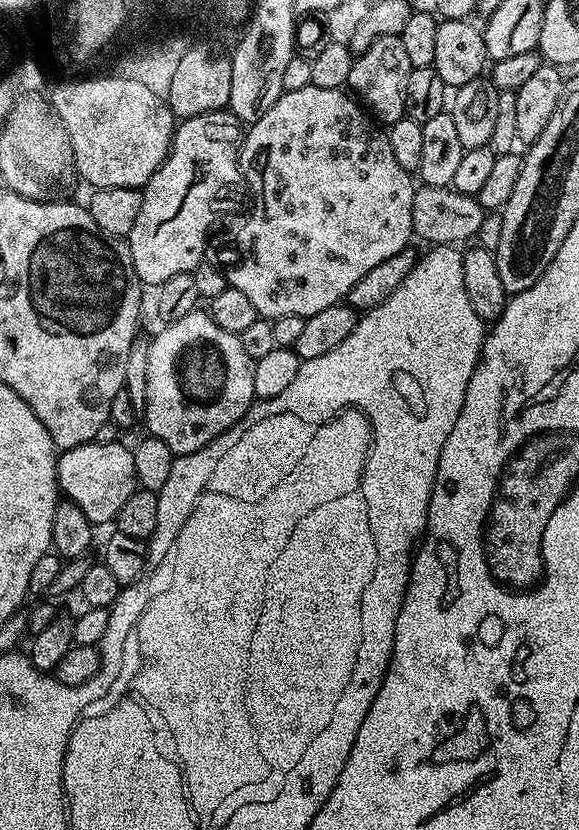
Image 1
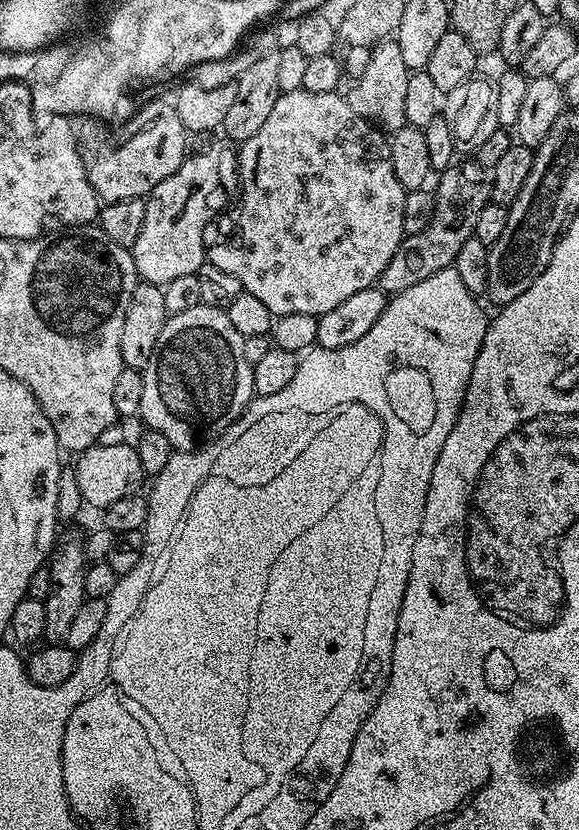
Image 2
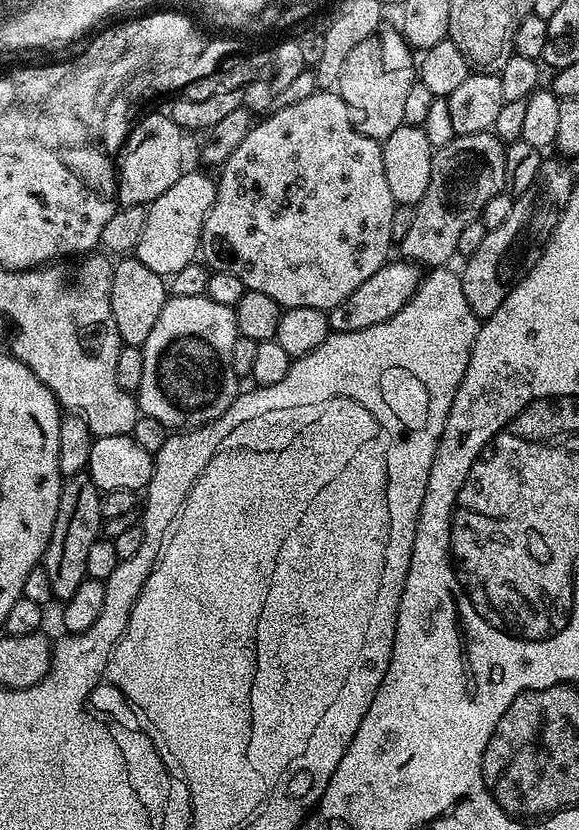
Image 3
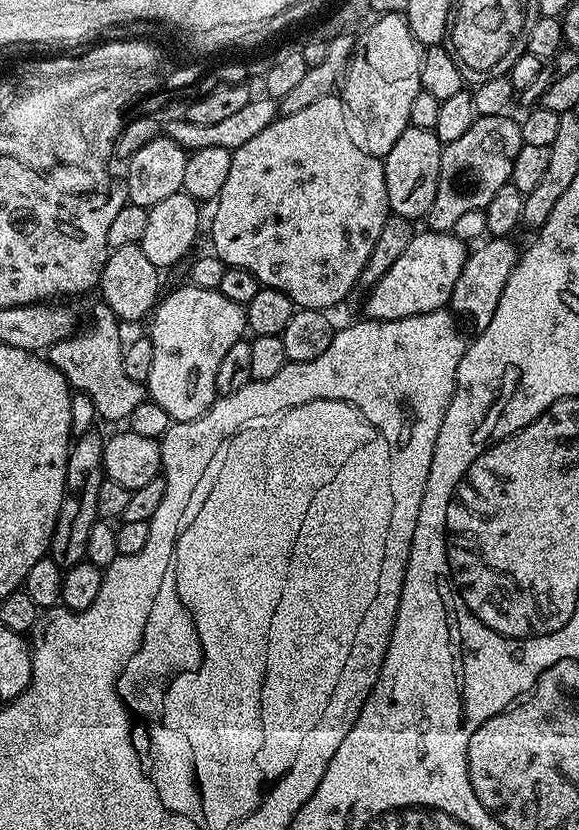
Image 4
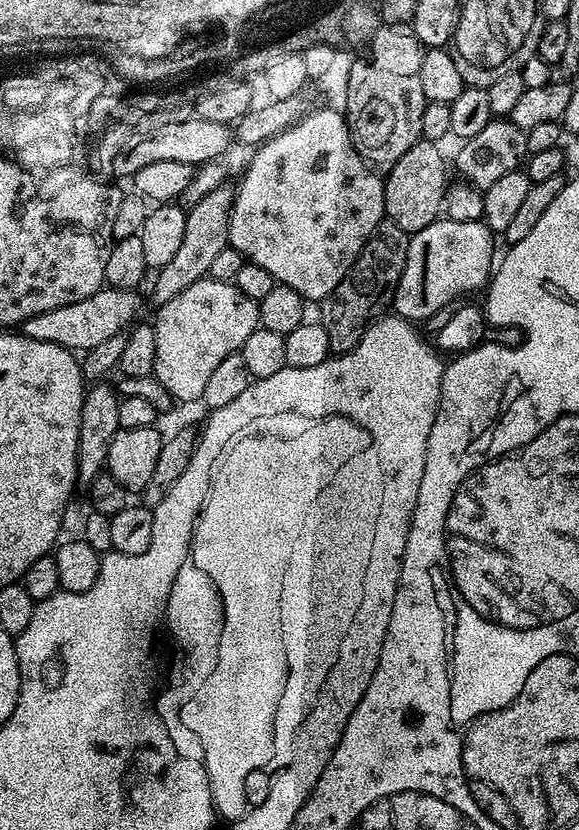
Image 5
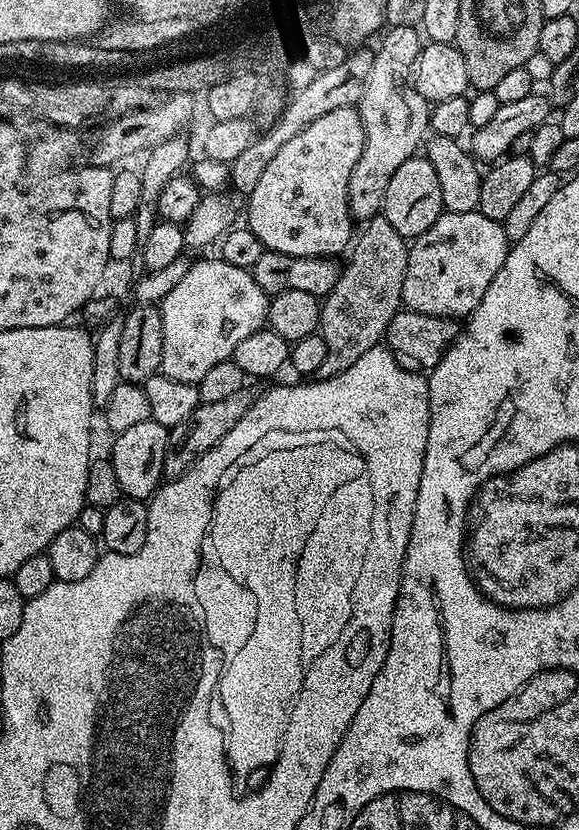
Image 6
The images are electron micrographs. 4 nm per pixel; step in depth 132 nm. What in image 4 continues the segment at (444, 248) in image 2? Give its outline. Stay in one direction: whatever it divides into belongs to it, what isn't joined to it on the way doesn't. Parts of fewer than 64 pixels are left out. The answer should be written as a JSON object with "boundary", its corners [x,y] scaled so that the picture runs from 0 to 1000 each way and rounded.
{"boundary":[[[877,137],[824,140],[798,166],[762,177],[756,229],[750,234],[750,248],[736,261],[744,278],[779,280],[794,259],[841,251],[846,239],[883,218],[888,190],[895,190],[895,181],[907,172],[896,148],[881,141]]]}

